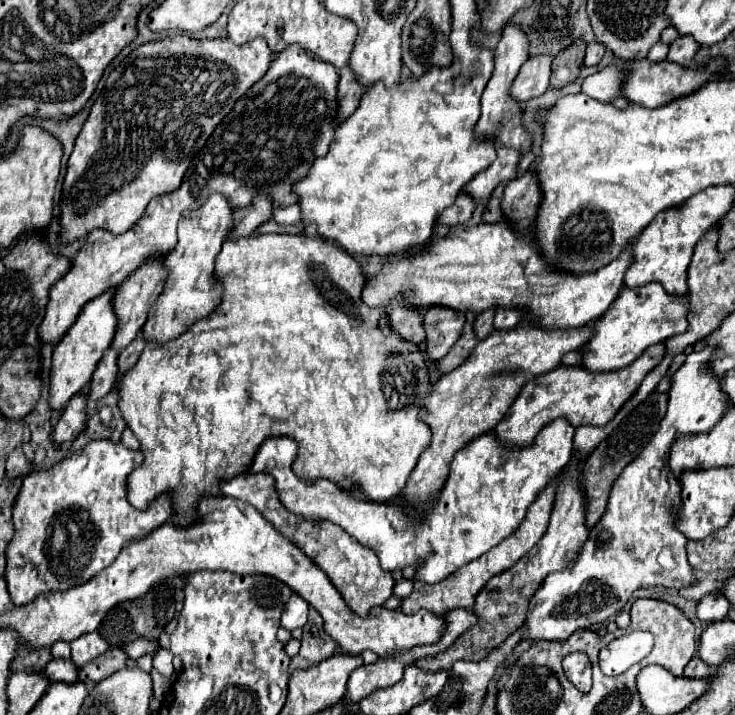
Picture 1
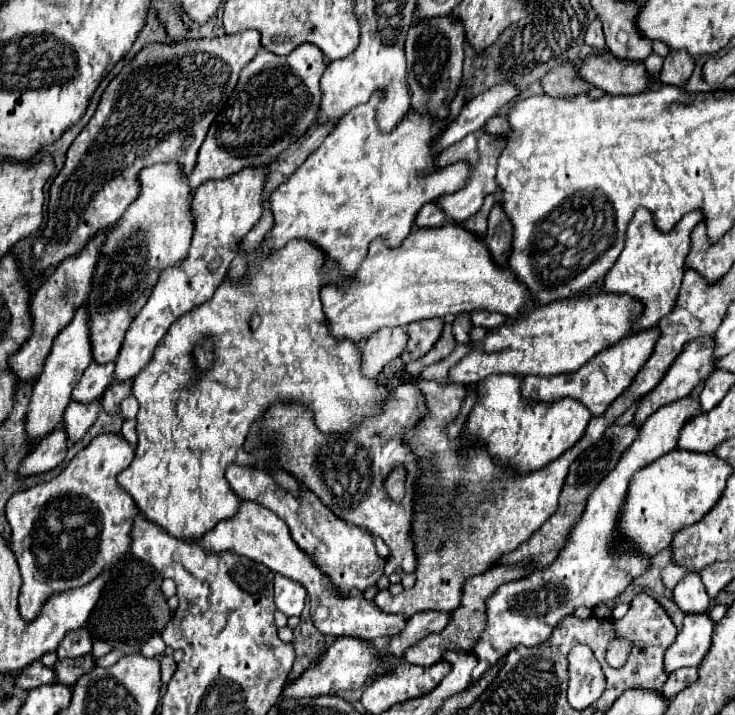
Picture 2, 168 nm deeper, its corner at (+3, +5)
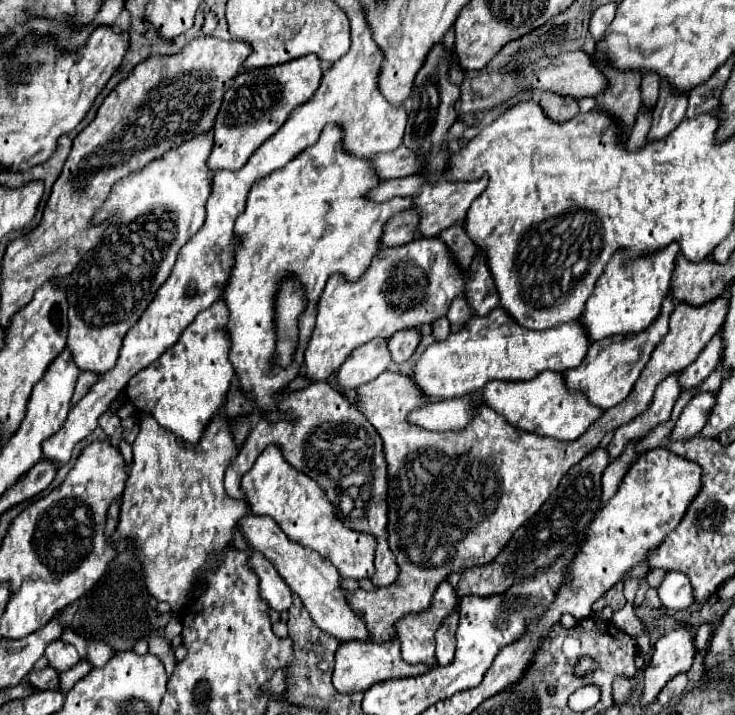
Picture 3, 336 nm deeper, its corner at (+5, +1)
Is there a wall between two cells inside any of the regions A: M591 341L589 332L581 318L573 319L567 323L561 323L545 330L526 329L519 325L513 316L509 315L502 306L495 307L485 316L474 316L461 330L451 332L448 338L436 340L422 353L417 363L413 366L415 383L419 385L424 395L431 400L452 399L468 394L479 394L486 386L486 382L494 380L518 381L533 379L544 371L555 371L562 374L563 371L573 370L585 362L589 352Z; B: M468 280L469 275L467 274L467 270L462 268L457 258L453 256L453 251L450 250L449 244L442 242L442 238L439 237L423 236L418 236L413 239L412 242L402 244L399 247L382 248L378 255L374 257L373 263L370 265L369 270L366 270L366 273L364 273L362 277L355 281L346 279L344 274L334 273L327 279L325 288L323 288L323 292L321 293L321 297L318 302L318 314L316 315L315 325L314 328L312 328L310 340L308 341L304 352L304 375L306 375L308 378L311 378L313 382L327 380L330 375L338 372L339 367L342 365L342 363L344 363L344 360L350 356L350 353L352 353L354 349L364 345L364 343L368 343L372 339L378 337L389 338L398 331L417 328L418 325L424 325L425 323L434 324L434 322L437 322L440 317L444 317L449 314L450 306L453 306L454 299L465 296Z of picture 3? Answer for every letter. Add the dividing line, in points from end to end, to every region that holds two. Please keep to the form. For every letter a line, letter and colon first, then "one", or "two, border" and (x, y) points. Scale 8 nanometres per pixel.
A: one
B: one

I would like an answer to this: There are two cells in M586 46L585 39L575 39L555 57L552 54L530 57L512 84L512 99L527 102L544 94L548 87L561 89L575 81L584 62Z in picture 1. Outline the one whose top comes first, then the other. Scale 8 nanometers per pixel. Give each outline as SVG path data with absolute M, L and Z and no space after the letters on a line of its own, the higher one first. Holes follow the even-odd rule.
M575 39L568 48L555 55L550 78L551 88L561 89L575 81L584 62L586 46L585 39Z
M552 54L530 57L523 64L519 75L512 84L510 90L512 99L522 103L544 94L550 87L553 60L554 56Z

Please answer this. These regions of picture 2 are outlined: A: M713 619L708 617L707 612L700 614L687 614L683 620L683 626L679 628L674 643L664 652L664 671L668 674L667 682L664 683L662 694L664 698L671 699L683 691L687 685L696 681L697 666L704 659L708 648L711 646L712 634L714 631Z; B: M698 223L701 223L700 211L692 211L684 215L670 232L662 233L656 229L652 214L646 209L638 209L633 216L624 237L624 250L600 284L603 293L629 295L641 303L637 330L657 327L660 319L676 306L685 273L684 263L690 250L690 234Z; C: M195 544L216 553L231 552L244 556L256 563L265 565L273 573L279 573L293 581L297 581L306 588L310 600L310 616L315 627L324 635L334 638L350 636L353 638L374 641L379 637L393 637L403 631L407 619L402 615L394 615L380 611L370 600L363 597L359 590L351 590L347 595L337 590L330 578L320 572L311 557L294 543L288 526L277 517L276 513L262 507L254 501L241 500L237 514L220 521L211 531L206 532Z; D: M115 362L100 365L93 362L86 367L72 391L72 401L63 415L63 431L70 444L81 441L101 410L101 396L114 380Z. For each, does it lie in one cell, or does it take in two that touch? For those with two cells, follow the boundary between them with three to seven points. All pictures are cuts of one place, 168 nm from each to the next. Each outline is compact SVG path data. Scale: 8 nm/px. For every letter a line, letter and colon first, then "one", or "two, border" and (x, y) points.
A: two, border (696, 667), (685, 666), (668, 674)
B: one
C: one
D: two, border (100, 398), (95, 398), (89, 402), (72, 400)

